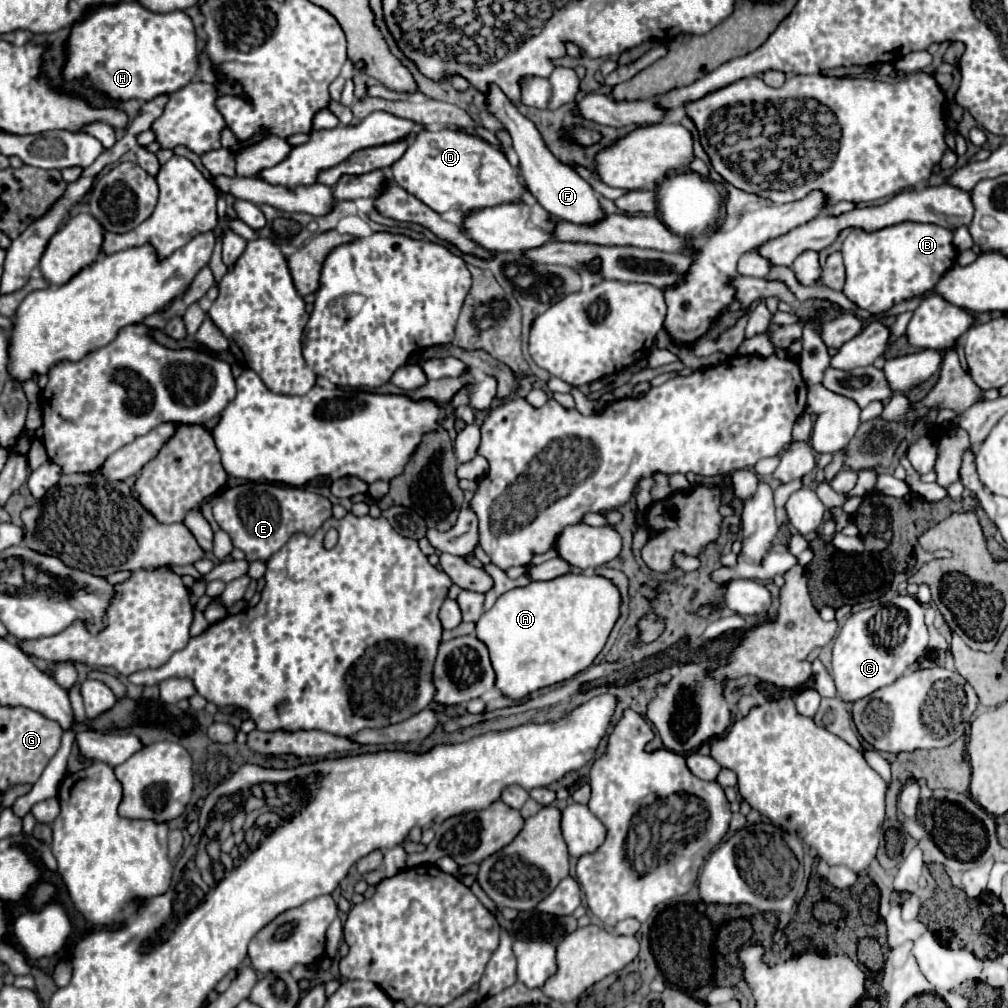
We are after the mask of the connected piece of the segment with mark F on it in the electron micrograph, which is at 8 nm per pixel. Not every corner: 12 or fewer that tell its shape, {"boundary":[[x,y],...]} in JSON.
{"boundary":[[497,85],[487,95],[525,185],[553,217],[603,221],[597,193],[553,157]]}

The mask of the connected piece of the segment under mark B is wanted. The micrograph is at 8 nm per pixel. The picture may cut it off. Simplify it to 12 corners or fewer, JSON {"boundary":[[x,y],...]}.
{"boundary":[[853,229],[843,293],[869,313],[933,289],[953,231]]}

